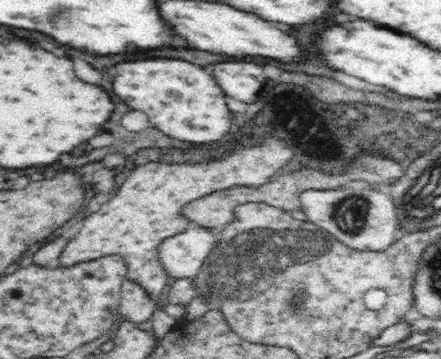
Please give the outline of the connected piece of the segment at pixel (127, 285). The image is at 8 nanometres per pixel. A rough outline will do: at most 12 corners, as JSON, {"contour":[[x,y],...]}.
{"contour":[[132,278],[121,287],[120,312],[138,323],[153,314],[150,292]]}

